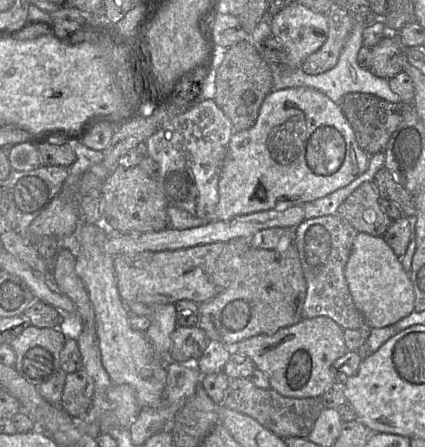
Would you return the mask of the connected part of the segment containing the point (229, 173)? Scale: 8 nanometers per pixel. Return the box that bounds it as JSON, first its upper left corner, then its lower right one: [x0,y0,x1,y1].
[214,87,370,220]

